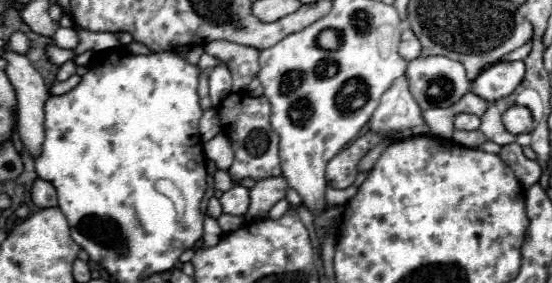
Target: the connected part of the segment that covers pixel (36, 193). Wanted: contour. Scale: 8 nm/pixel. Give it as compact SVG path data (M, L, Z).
M37 178L33 182L31 188L31 200L37 208L49 208L49 206L57 206L57 192L53 188L53 184L49 184L47 180Z

